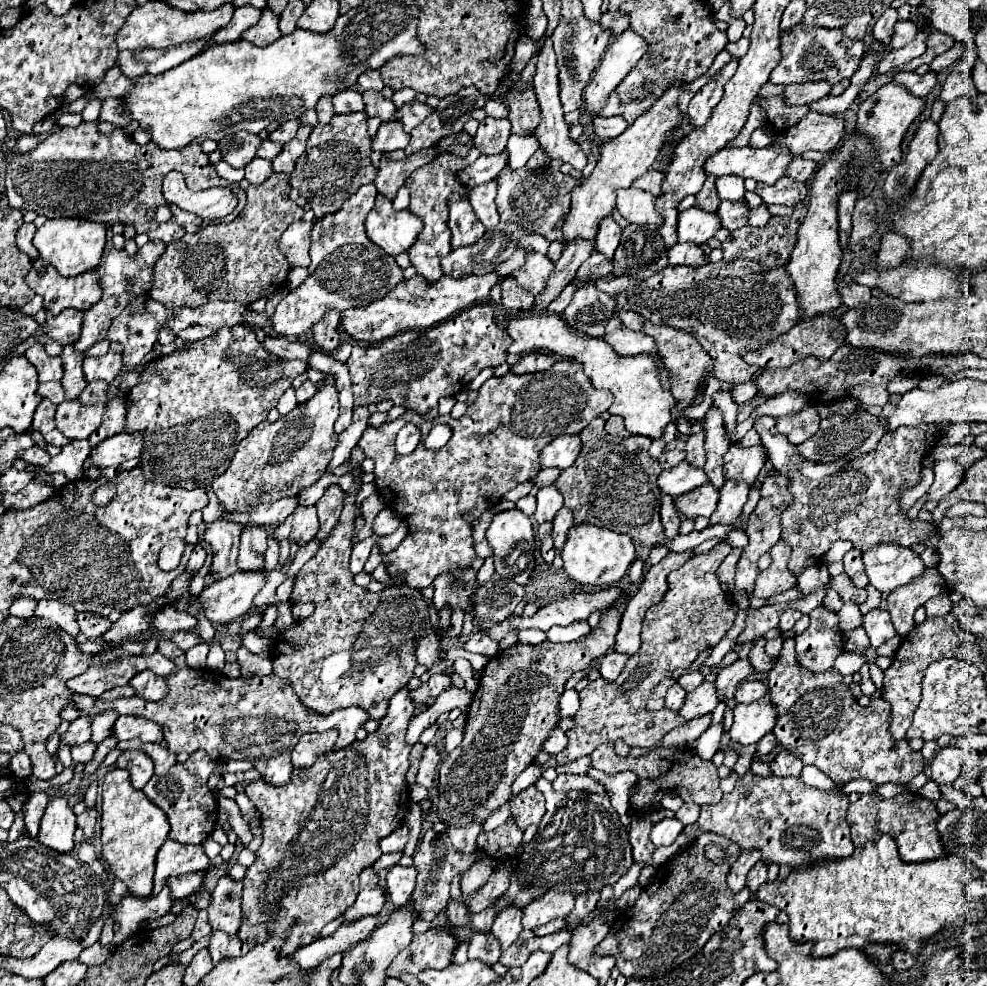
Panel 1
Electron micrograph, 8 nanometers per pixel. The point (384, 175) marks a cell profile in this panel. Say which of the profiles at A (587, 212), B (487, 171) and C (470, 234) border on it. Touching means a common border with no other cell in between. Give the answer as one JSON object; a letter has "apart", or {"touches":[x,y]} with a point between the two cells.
{"A":"apart","B":"apart","C":"apart"}

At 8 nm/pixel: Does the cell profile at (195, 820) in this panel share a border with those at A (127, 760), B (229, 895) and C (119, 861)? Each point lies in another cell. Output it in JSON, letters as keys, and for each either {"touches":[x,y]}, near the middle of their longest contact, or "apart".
{"A":{"touches":[147,782]},"B":"apart","C":{"touches":[160,810]}}

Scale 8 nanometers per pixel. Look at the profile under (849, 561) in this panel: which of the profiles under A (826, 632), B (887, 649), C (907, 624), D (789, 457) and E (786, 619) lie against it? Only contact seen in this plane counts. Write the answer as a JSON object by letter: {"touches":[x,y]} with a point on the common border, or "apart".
{"A":"apart","B":"apart","C":"apart","D":{"touches":[858,549]},"E":"apart"}

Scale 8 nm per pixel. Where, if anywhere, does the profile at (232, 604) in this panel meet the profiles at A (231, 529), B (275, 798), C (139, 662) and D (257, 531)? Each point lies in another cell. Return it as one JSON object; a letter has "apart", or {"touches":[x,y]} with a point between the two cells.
{"A":{"touches":[228,575]},"B":"apart","C":"apart","D":{"touches":[250,569]}}

